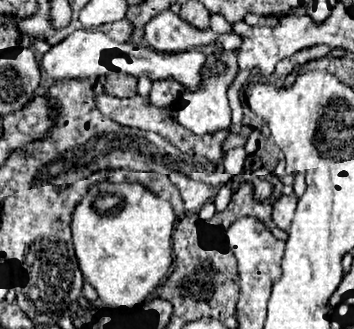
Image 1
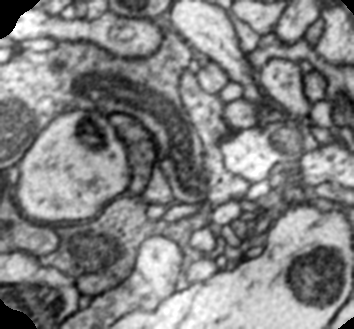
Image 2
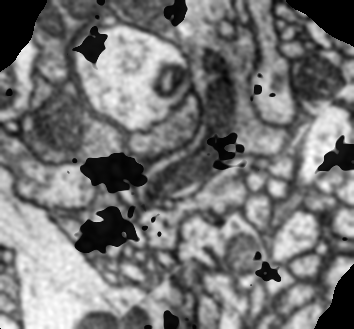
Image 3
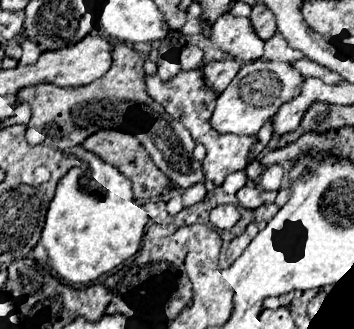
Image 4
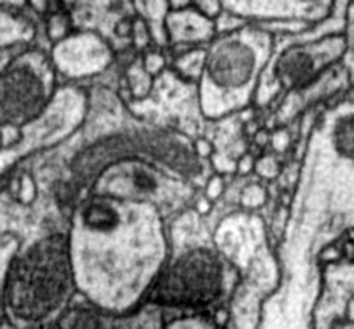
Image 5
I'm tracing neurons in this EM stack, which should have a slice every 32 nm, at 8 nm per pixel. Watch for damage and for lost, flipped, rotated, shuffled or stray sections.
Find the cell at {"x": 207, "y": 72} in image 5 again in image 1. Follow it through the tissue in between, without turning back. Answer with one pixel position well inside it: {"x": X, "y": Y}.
{"x": 203, "y": 111}

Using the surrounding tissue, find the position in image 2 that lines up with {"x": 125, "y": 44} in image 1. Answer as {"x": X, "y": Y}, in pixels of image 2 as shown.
{"x": 244, "y": 54}

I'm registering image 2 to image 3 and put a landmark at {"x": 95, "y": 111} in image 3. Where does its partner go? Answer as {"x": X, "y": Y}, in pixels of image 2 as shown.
{"x": 96, "y": 215}

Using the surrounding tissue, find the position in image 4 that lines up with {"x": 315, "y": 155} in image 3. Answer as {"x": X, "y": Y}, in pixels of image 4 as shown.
{"x": 152, "y": 28}

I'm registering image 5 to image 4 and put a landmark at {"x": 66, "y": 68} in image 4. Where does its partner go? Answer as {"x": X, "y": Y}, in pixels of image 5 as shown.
{"x": 47, "y": 128}

